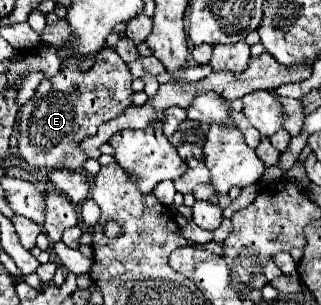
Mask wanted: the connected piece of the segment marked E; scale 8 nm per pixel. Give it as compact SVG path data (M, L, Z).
M111 48L97 52L95 64L89 70L81 70L79 58L65 58L61 70L49 80L43 80L33 98L19 108L21 134L17 148L21 158L35 168L67 168L81 172L87 160L81 142L95 136L103 122L119 116L131 104L131 82L129 66Z

